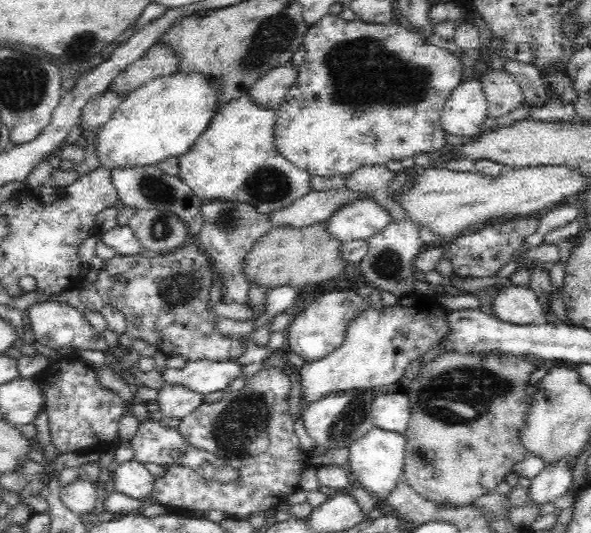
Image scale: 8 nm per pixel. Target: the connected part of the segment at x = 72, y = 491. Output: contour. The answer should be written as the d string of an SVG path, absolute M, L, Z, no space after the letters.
M77 478L60 489L61 502L77 517L94 511L97 504L96 484Z

